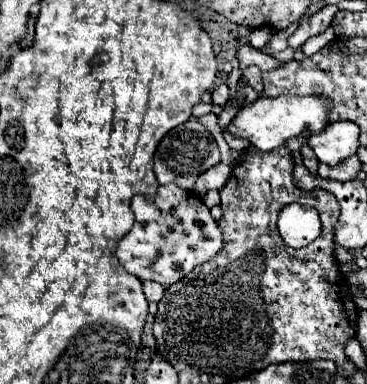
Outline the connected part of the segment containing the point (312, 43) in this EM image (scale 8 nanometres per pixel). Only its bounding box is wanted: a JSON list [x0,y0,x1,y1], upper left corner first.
[303,26,335,56]

